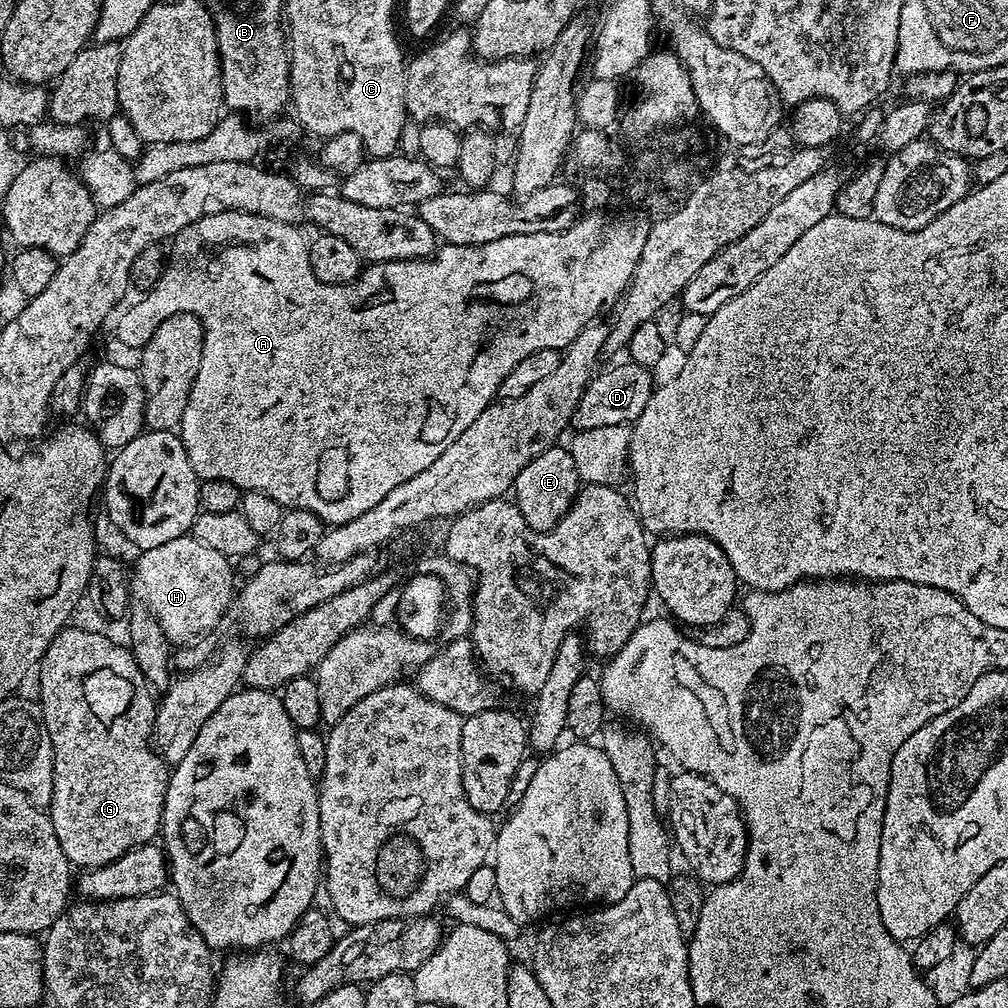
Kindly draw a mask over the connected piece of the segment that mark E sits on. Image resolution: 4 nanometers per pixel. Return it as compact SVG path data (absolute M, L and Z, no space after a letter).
M553 446L521 470L514 487L514 503L522 518L531 528L539 532L549 532L576 500L576 493L582 487L580 475L576 473L574 458L567 447Z

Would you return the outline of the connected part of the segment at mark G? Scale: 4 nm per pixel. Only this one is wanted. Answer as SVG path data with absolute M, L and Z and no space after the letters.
M65 626L60 629L57 636L52 639L46 654L40 660L38 673L40 672L40 696L38 703L46 730L50 734L50 746L54 750L54 794L52 795L52 806L50 815L54 834L58 834L58 842L62 846L62 854L66 854L69 864L80 870L91 870L101 868L110 862L114 862L119 856L129 852L131 848L147 845L157 839L164 822L164 799L168 789L168 777L170 775L169 765L160 759L154 751L154 733L156 731L157 701L152 700L153 689L144 680L143 674L135 664L131 651L122 643L115 644L108 636L100 632L91 632L88 628L72 628Z

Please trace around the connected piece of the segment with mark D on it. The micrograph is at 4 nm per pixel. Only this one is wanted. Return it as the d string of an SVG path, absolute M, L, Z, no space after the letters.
M631 360L618 364L602 373L595 373L575 408L571 420L571 427L575 431L601 429L602 426L631 425L641 416L646 403L655 391L651 369L638 366Z

